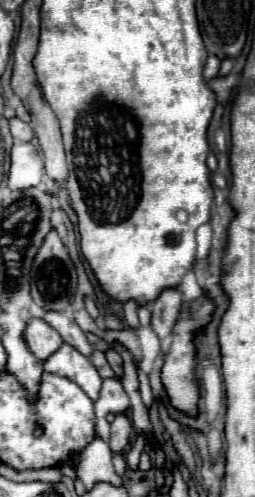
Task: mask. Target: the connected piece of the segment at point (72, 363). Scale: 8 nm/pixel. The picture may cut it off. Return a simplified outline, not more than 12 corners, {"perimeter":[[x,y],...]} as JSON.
{"perimeter":[[62,344],[44,370],[74,380],[98,400],[102,378],[92,360]]}

